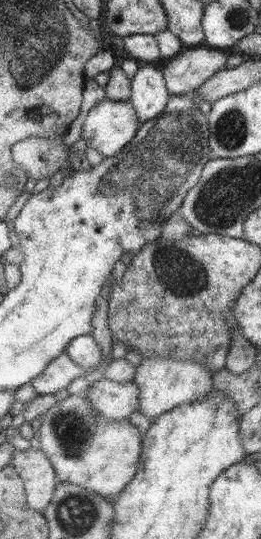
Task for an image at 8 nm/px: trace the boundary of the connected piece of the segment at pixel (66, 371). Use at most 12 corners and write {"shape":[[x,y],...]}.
{"shape":[[62,353],[32,379],[40,395],[66,389],[84,369]]}

